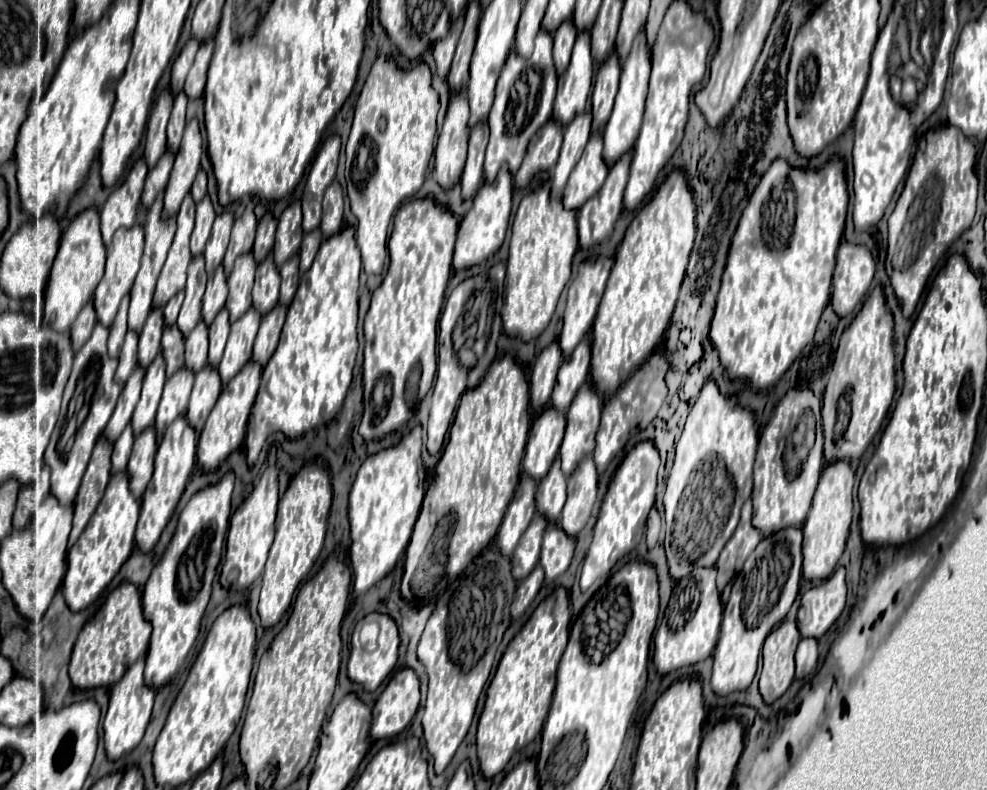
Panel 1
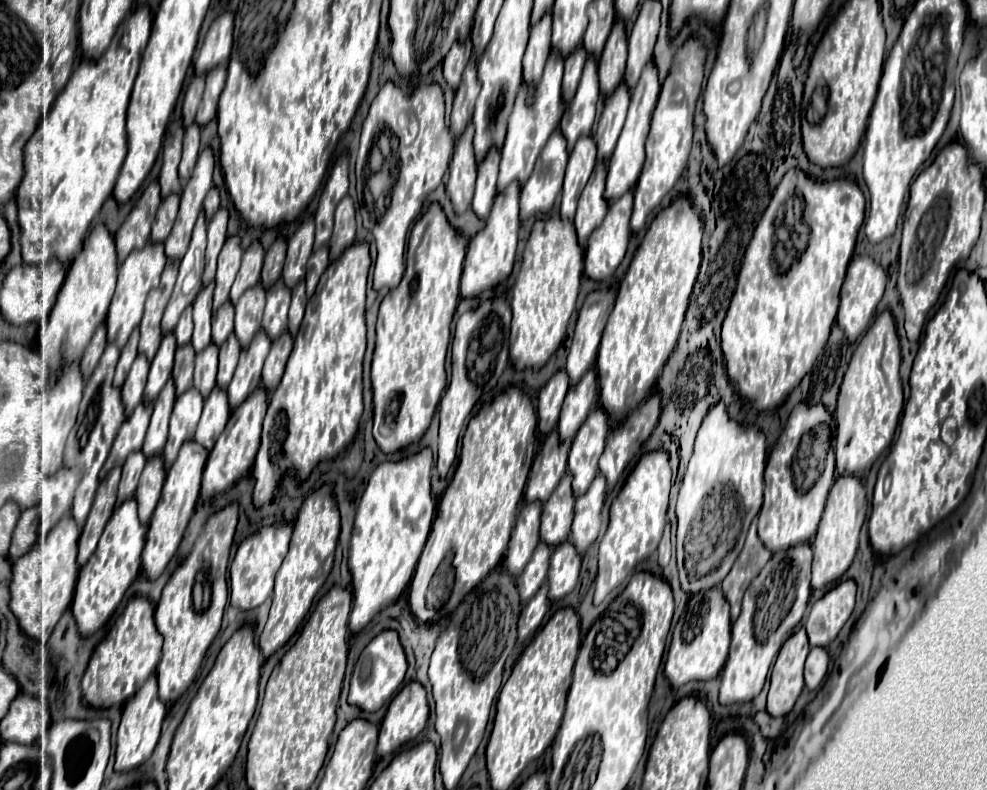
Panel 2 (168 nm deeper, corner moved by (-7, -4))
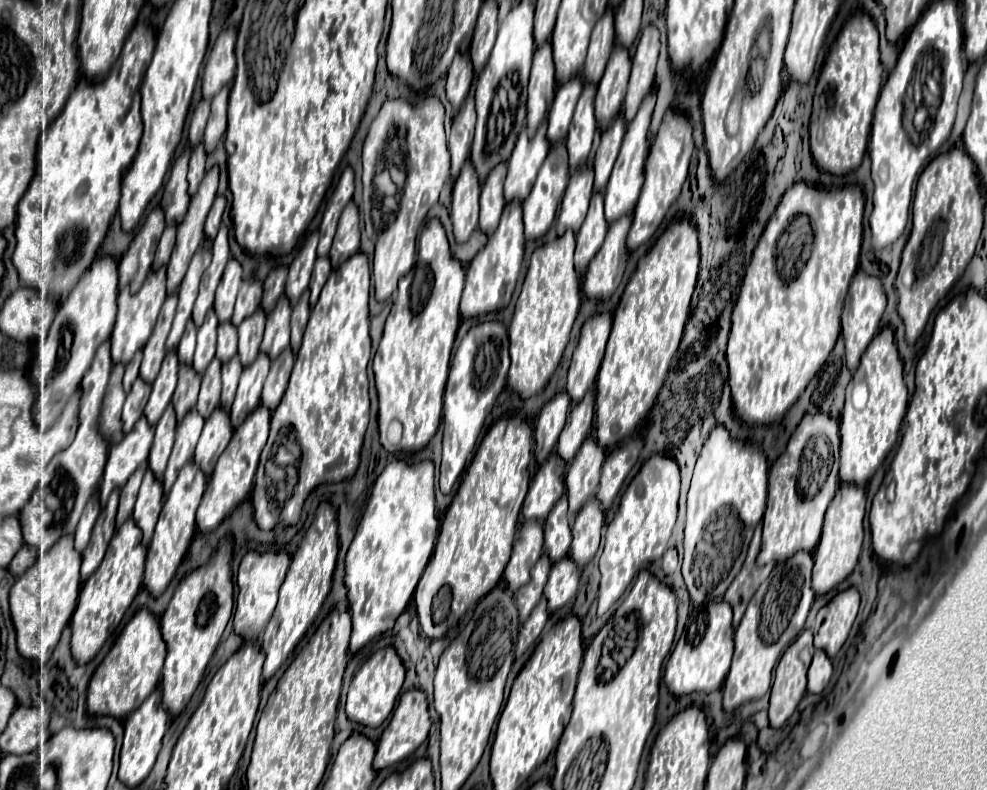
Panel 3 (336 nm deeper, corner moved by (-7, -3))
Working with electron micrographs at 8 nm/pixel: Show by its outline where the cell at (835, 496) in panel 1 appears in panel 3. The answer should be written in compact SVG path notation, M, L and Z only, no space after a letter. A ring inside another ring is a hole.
M844 483L836 497L832 499L826 519L824 519L824 529L820 543L814 551L814 575L812 575L812 589L818 595L830 593L838 583L842 583L856 567L860 551L862 551L862 541L864 541L864 513L866 513L866 493L862 487Z

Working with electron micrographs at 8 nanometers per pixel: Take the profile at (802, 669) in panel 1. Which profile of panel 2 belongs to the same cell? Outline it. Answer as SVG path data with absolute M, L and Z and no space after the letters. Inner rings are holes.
M810 648L804 666L804 682L806 688L816 690L828 672L828 654L824 648Z

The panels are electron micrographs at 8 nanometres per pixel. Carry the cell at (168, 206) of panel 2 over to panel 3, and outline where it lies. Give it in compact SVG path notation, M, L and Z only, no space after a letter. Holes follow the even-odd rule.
M168 225L162 233L160 243L158 243L158 251L156 251L156 259L154 259L154 271L158 271L160 267L164 267L168 263L174 243L176 243L176 227Z

